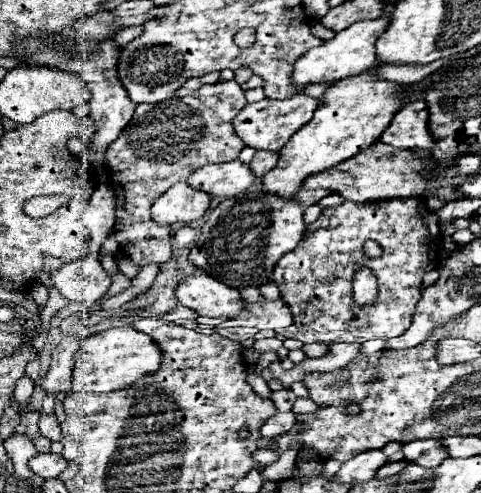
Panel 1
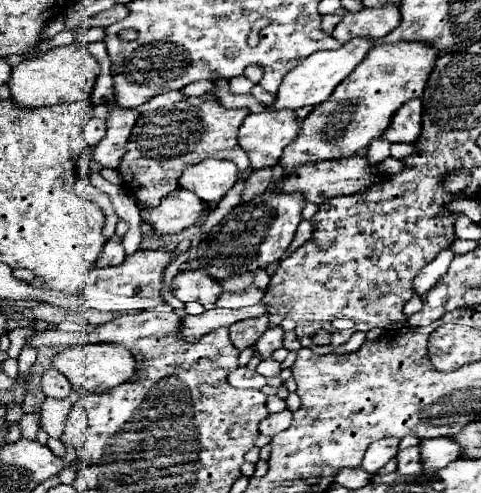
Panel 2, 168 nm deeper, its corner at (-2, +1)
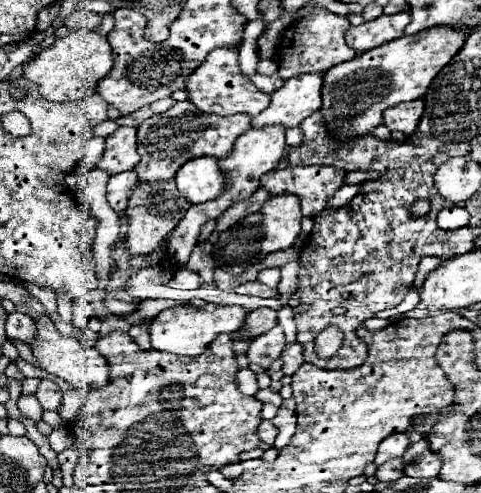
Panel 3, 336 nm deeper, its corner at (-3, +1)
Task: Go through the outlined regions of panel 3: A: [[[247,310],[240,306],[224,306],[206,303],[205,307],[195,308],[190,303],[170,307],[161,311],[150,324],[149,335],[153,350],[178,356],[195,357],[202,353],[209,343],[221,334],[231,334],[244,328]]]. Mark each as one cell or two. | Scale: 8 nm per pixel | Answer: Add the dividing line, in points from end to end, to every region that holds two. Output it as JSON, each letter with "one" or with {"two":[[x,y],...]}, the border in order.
{"A":"one"}

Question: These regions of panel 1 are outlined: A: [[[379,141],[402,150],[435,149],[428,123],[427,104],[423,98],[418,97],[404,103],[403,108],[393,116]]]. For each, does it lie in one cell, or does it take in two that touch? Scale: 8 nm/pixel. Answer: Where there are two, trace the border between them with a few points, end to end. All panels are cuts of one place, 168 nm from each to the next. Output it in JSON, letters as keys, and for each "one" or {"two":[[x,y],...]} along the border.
{"A":"one"}

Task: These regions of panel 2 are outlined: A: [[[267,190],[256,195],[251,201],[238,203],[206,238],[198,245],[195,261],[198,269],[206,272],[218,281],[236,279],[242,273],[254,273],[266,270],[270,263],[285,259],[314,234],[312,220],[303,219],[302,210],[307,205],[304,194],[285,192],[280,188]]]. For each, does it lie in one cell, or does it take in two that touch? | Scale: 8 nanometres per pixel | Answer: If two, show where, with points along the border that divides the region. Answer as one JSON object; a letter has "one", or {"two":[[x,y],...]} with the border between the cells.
{"A":{"two":[[303,219],[297,225],[294,238],[289,244],[289,252]]}}

